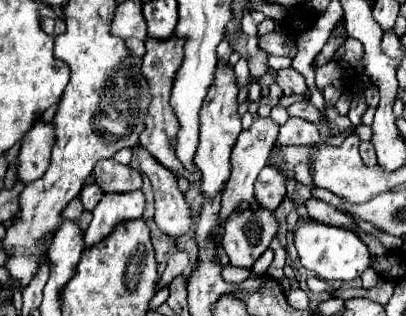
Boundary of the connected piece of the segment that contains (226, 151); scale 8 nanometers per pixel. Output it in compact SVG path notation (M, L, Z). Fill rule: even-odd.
M219 62L217 64L217 72L215 72L215 80L209 88L207 100L203 102L203 108L199 112L201 116L201 132L199 132L199 148L195 154L195 162L203 172L203 196L213 198L215 194L223 192L225 182L229 180L231 174L231 150L237 142L237 136L241 132L241 116L237 112L239 102L237 102L237 80L233 74L233 66L229 66L227 62Z

